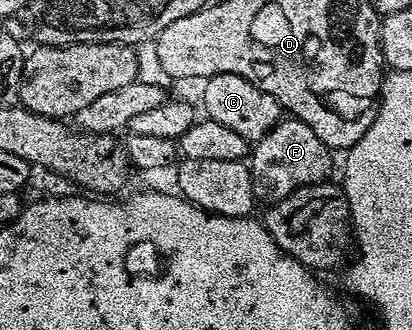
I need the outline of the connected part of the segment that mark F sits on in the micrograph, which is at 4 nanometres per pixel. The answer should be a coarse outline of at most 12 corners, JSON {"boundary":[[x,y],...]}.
{"boundary":[[281,118],[250,151],[252,188],[271,205],[329,178],[333,152]]}

